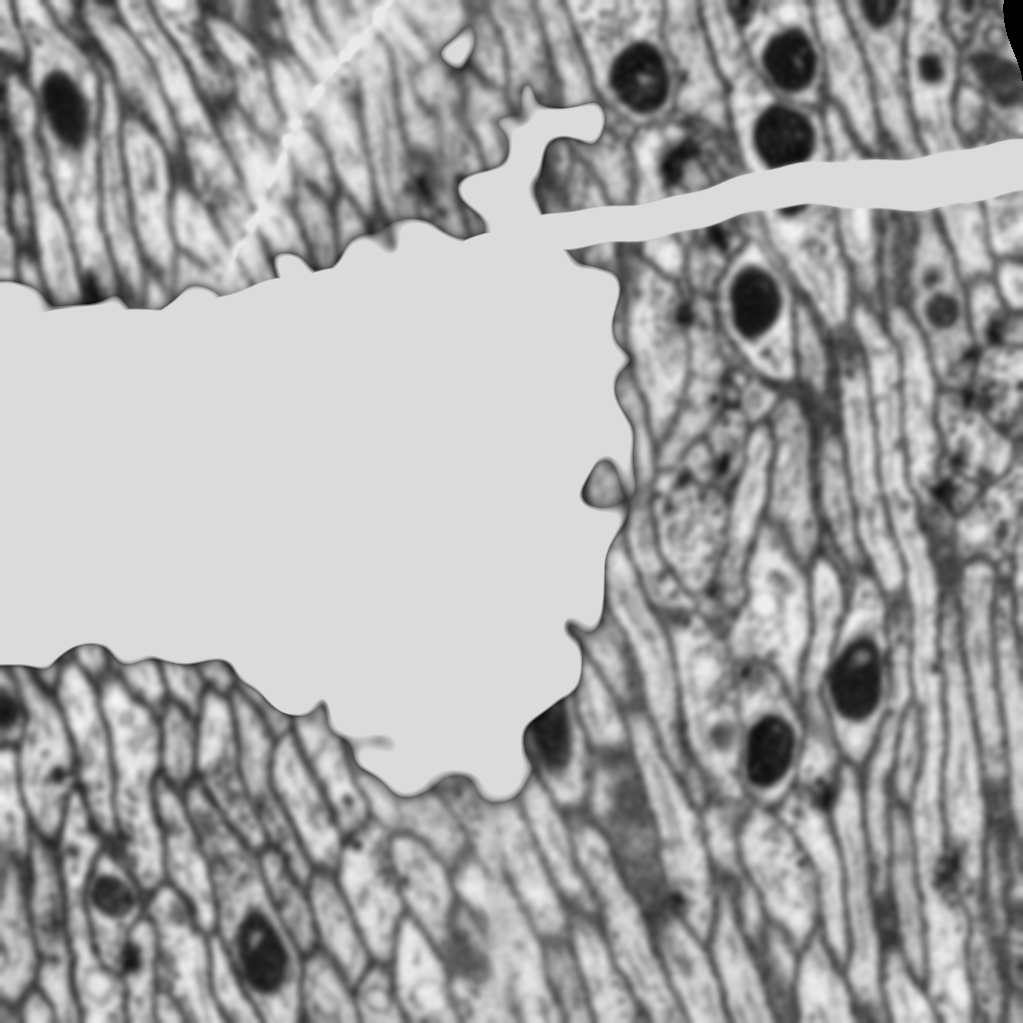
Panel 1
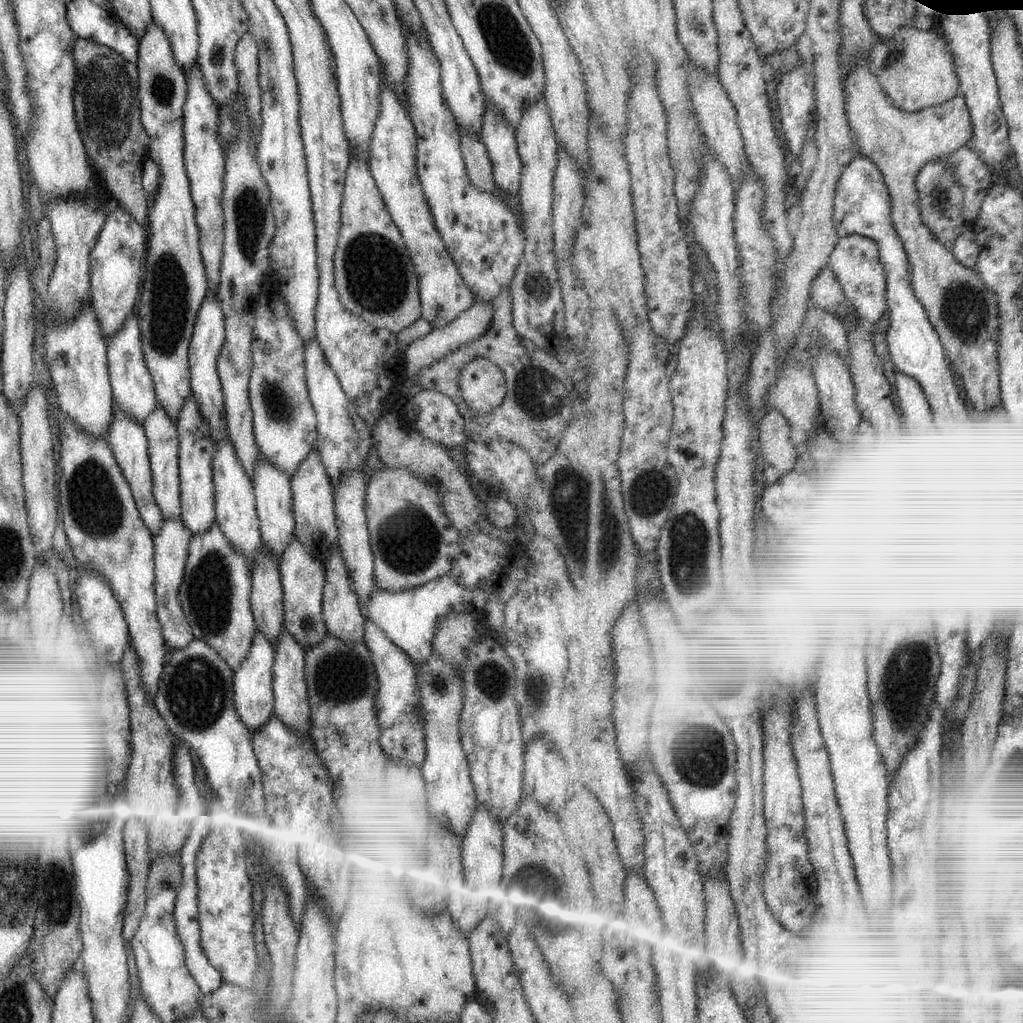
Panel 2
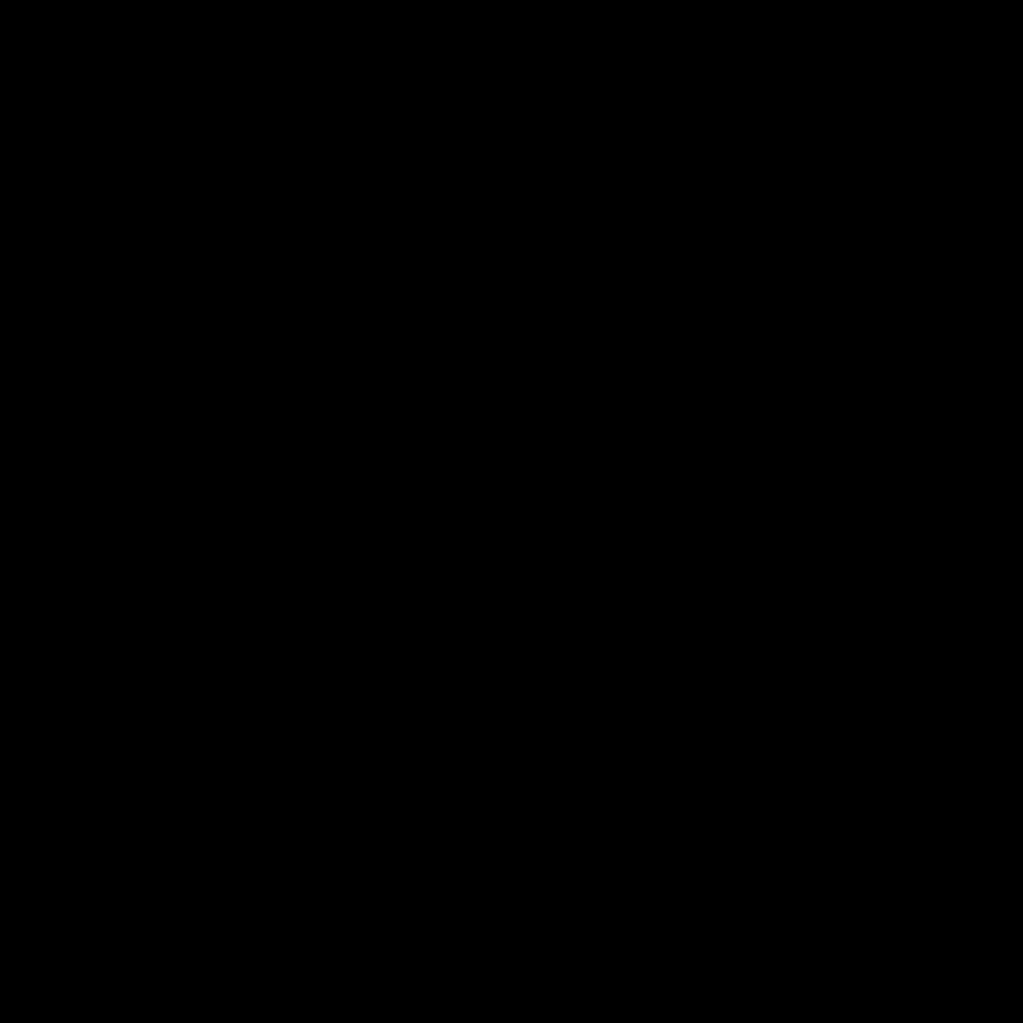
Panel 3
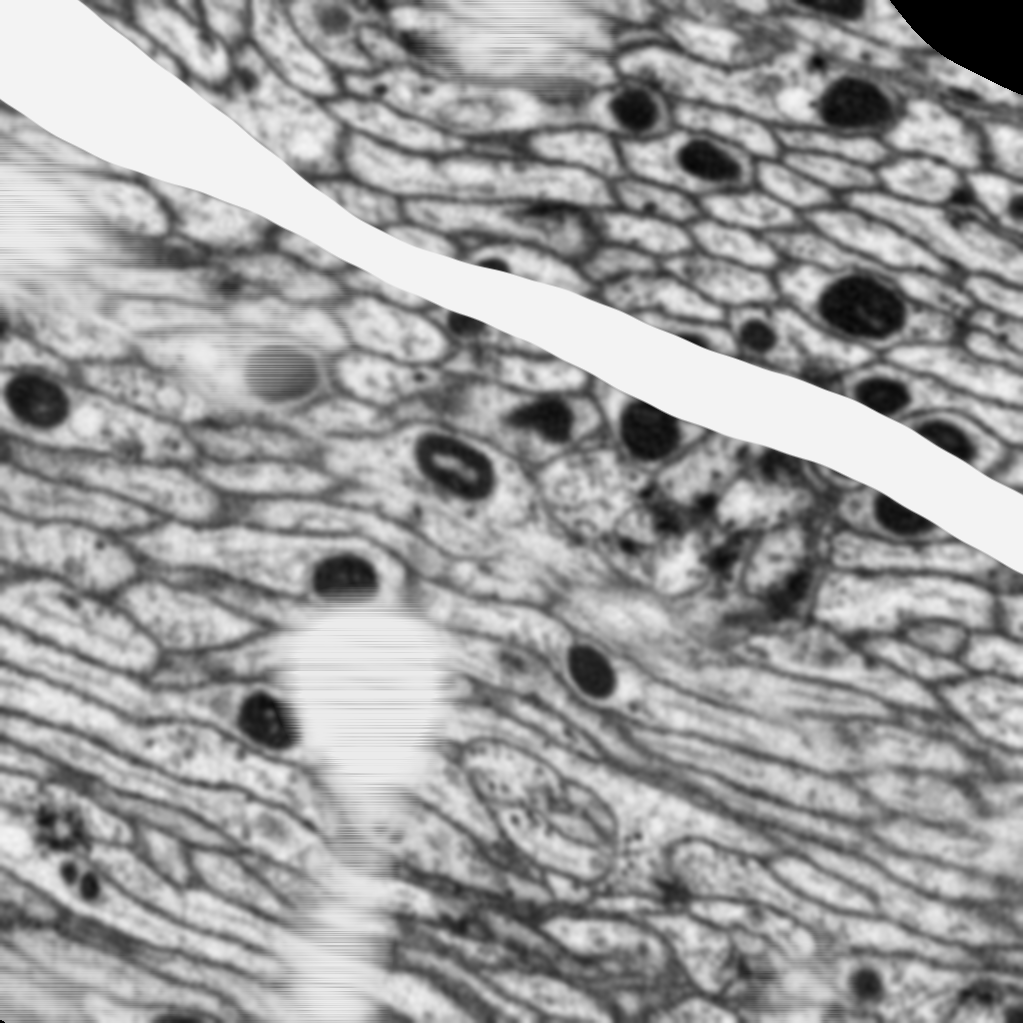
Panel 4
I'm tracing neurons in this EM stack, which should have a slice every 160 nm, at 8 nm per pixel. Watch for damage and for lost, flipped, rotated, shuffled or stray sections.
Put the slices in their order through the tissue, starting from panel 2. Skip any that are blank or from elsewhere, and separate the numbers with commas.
2, 4, 1

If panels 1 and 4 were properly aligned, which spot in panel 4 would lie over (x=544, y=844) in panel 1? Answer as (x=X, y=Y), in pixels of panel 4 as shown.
(x=311, y=487)

